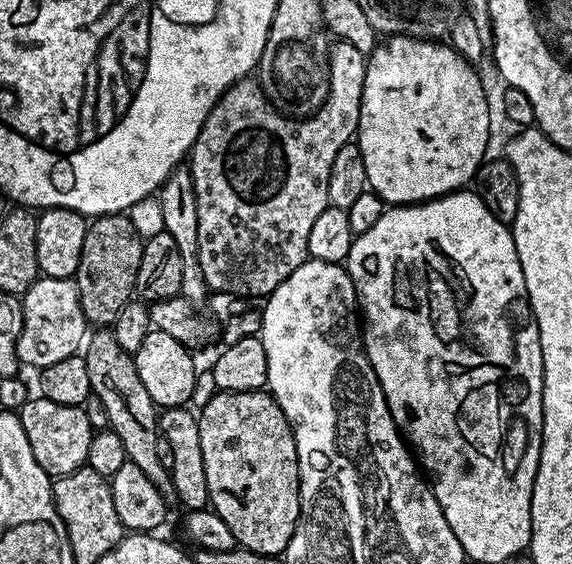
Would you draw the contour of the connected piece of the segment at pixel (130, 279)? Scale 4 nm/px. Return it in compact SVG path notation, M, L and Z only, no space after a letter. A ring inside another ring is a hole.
M108 213L105 217L95 218L86 231L86 243L82 243L82 259L78 263L75 275L78 287L78 299L82 303L84 320L92 327L108 327L116 320L116 313L122 311L127 301L133 300L136 293L136 276L138 263L142 263L144 241L134 231L134 223L124 213Z

